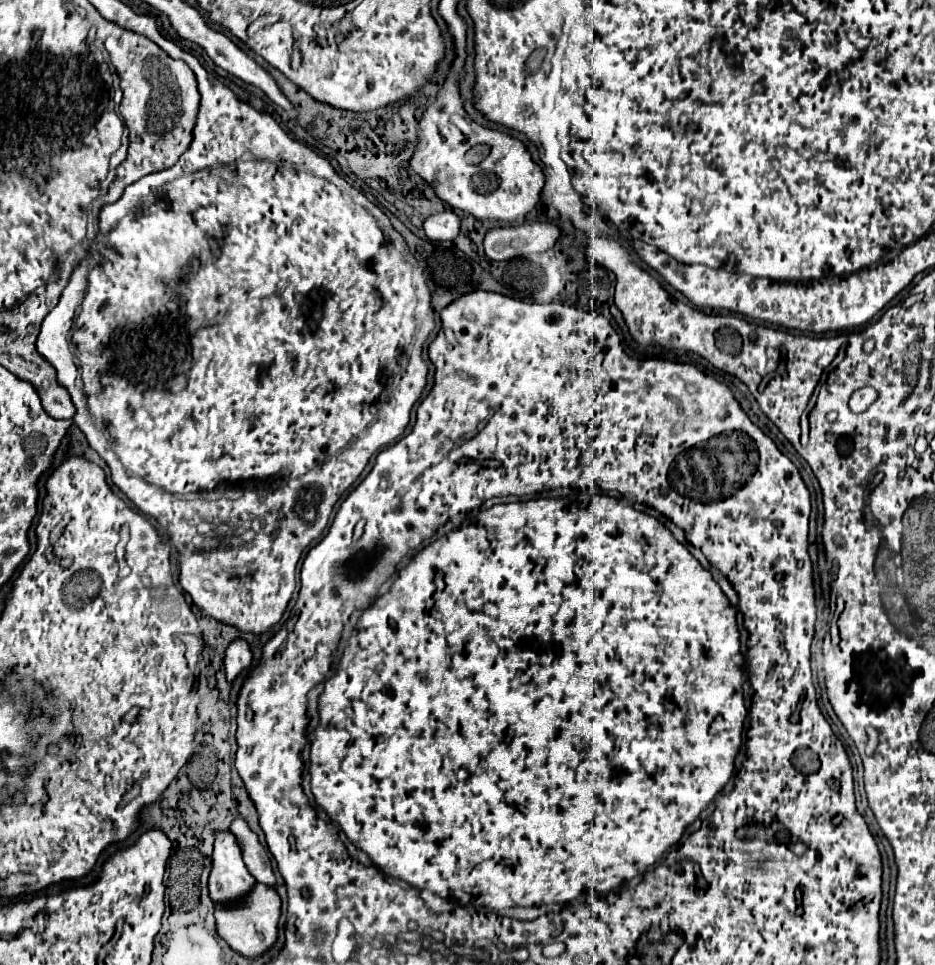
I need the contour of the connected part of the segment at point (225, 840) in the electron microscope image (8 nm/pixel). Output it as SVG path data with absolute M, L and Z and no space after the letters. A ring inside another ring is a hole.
M221 830L215 832L215 848L213 848L213 864L209 874L209 892L213 902L235 902L243 894L251 890L255 878L251 878L237 840L231 832Z

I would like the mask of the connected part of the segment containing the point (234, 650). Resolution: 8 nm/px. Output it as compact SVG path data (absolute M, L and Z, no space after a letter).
M241 638L231 640L231 644L229 644L227 650L225 650L223 664L225 664L227 680L231 682L241 670L249 668L249 664L251 664L251 650L249 650L249 644L247 644L245 640L241 640Z

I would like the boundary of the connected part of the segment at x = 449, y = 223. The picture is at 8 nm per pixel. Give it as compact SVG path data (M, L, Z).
M451 210L432 215L423 223L429 240L453 240L460 233L461 218Z

